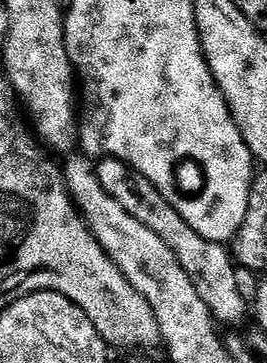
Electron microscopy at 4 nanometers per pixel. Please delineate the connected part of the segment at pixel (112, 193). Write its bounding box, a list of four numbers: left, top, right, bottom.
[94,157,249,323]

